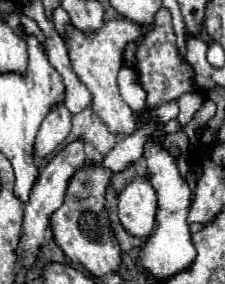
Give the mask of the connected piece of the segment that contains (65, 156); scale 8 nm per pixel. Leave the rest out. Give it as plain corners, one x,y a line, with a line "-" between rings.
74,140
70,142
64,150
60,150
50,164
44,166
44,170
40,172
34,188
32,188
32,194
30,194
30,200
26,202
24,206
24,234
22,234
22,240
20,240
20,246
18,246
18,254
24,254
22,256
22,264
24,266
30,266
34,264
38,252
40,252
40,246
44,242
44,232
50,228
50,216
62,206
62,200
66,196
66,188
74,176
74,172
82,170
86,164
88,164
88,158
86,158
86,152
84,152
84,146
86,142
84,140

